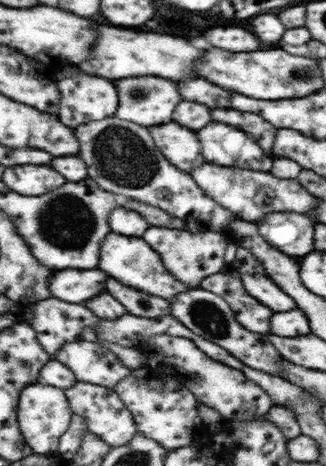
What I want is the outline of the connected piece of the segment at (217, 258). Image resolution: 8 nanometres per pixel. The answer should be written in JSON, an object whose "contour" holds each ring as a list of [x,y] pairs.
{"contour":[[[154,226],[143,234],[142,240],[155,250],[161,257],[167,271],[179,281],[189,285],[189,288],[197,288],[207,276],[227,268],[223,257],[228,246],[226,238],[221,232],[211,230],[201,233],[190,233],[187,229],[170,229]]]}

